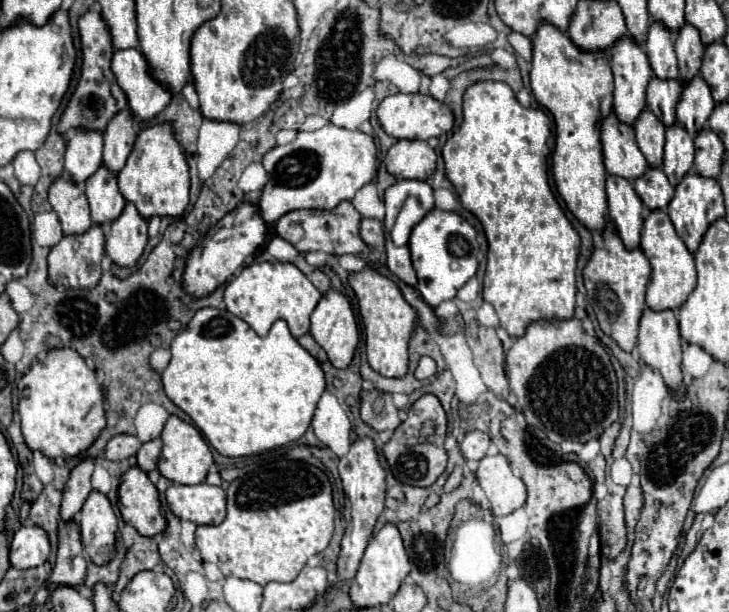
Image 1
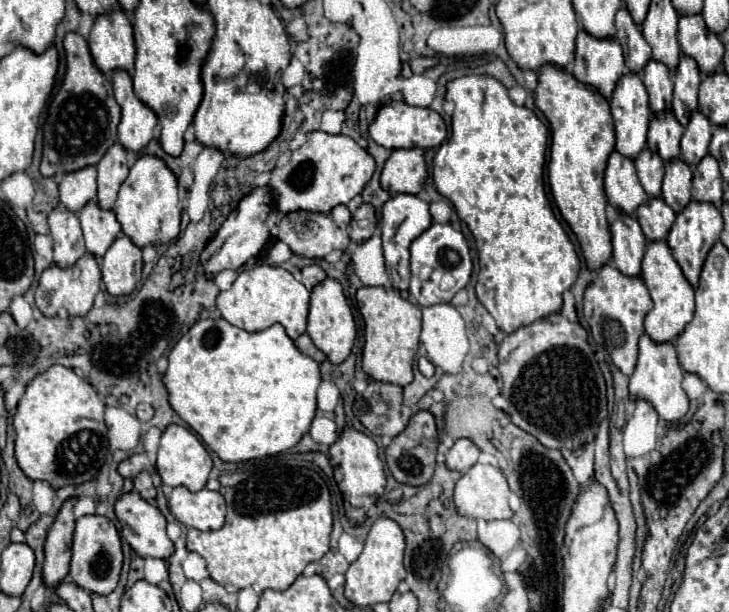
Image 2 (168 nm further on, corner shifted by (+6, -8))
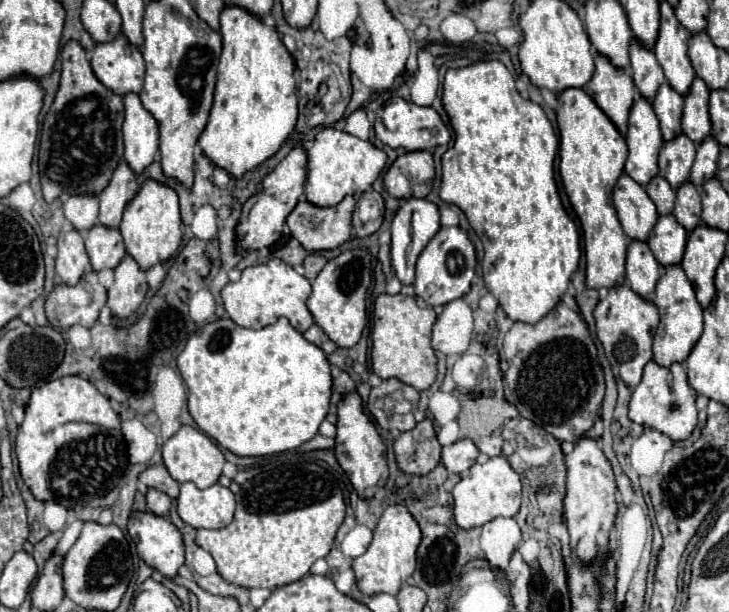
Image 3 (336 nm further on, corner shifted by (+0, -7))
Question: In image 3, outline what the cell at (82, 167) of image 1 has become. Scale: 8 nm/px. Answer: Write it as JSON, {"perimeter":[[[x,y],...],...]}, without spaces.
{"perimeter":[[[98,194],[70,196],[64,204],[64,216],[80,232],[92,228],[98,222]]]}

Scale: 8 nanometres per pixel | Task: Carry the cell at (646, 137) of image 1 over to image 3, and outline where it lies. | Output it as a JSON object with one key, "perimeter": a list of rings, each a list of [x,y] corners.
{"perimeter":[[[654,176],[648,184],[646,184],[646,192],[652,198],[652,202],[658,208],[658,214],[670,214],[674,208],[674,200],[676,200],[676,192],[674,188],[670,188],[668,180],[662,176]]]}

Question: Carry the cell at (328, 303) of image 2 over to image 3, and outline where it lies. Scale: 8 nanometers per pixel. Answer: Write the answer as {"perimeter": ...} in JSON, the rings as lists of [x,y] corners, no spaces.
{"perimeter":[[[348,250],[330,260],[312,282],[312,294],[308,298],[308,310],[314,322],[328,334],[338,348],[352,348],[366,326],[366,288],[372,280],[372,262],[366,250]]]}

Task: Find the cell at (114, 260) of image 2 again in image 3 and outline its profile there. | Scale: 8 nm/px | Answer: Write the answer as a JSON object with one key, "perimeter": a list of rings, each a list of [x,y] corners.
{"perimeter":[[[126,254],[114,268],[114,274],[114,284],[108,290],[108,306],[114,316],[128,318],[146,296],[146,272],[138,268],[138,262],[130,254]]]}

